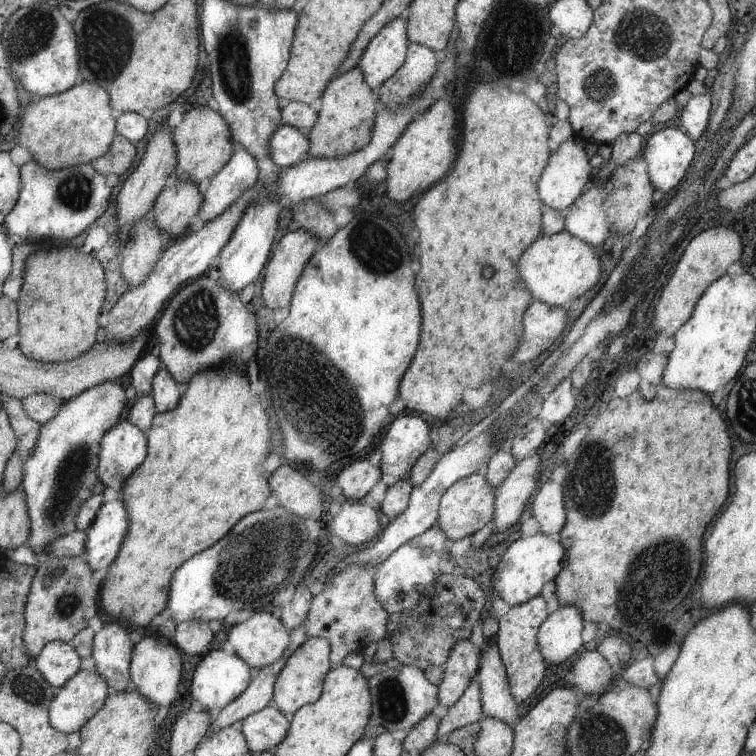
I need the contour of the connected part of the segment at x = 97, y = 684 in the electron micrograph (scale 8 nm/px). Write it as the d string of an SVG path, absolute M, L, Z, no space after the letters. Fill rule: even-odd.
M92 665L83 666L51 702L51 725L63 733L79 731L103 708L106 696L106 680Z

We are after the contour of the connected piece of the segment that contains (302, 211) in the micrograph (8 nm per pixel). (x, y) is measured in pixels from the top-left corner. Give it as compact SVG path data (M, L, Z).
M309 198L296 205L293 220L298 223L299 229L314 233L322 244L338 232L333 214L318 199Z

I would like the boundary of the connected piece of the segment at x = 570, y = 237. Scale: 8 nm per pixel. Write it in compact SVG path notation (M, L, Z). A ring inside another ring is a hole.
M558 209L544 211L544 236L536 241L520 258L520 276L536 301L550 306L571 306L576 298L590 292L602 276L600 250L590 246L584 239L578 238L565 228L565 212Z

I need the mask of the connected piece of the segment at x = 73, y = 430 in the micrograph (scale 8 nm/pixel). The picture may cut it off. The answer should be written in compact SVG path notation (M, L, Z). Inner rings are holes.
M120 380L106 381L63 401L58 414L41 425L34 450L23 463L21 482L32 530L25 545L39 558L46 556L49 543L55 538L78 529L76 517L100 484L98 466L103 436L122 420L124 408L126 396Z

